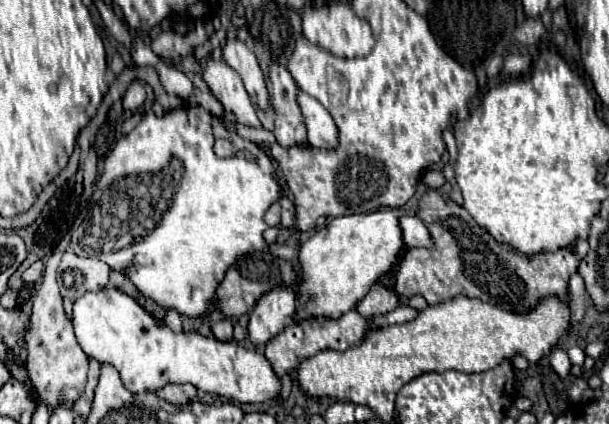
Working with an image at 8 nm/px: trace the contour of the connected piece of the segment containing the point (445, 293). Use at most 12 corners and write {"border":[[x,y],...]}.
{"border":[[442,190],[418,216],[408,248],[402,298],[468,296],[518,314],[570,300],[572,249],[524,256]]}

